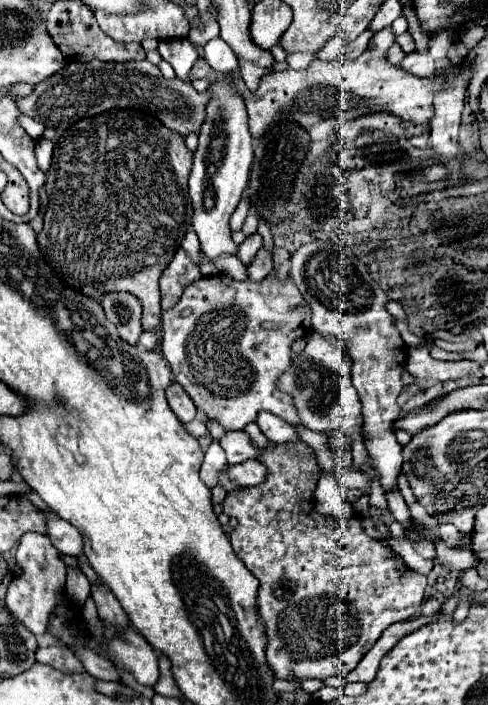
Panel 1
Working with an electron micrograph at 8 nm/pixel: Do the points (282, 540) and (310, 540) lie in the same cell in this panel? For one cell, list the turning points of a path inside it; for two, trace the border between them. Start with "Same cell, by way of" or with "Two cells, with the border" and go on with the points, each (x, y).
Same cell, by way of (288, 537)

